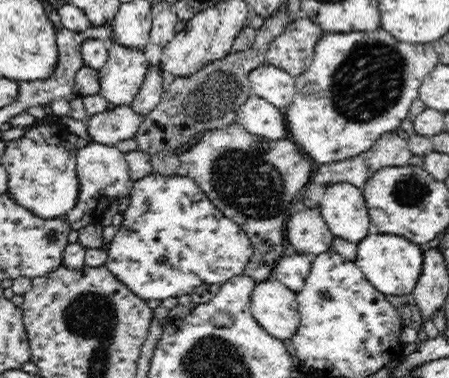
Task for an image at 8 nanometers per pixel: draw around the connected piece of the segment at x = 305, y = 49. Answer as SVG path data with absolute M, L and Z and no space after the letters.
M298 16L276 37L265 53L266 64L286 70L297 77L313 57L316 41L325 31L308 17Z

